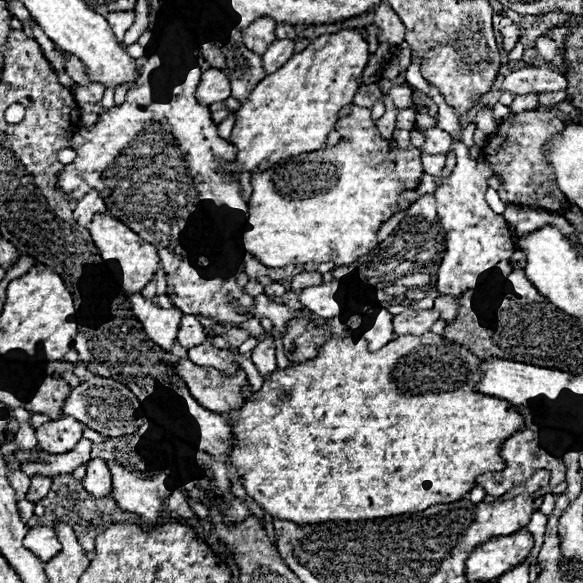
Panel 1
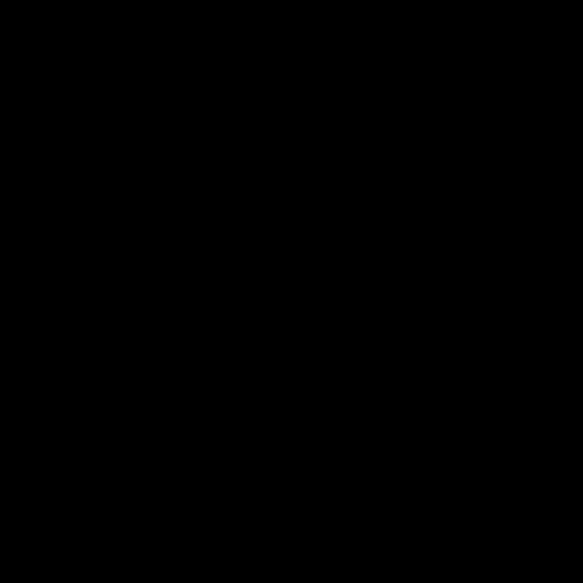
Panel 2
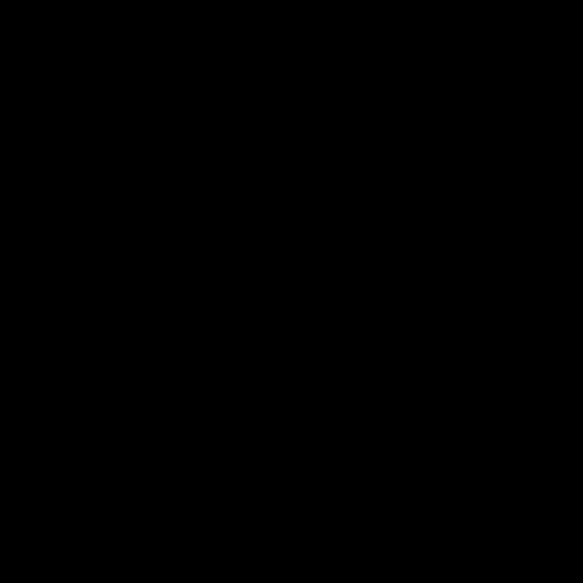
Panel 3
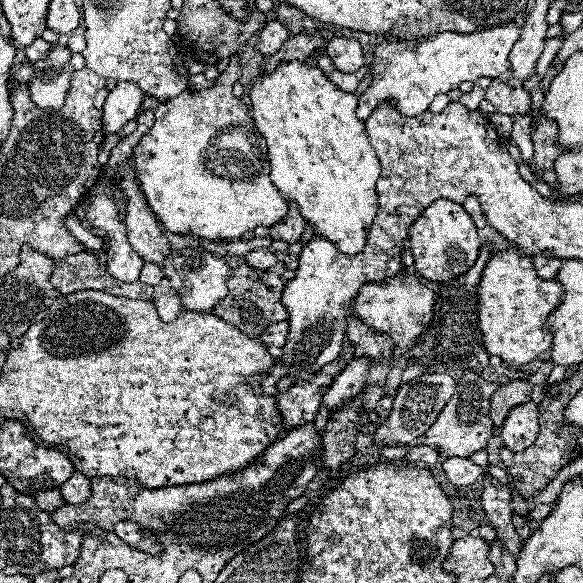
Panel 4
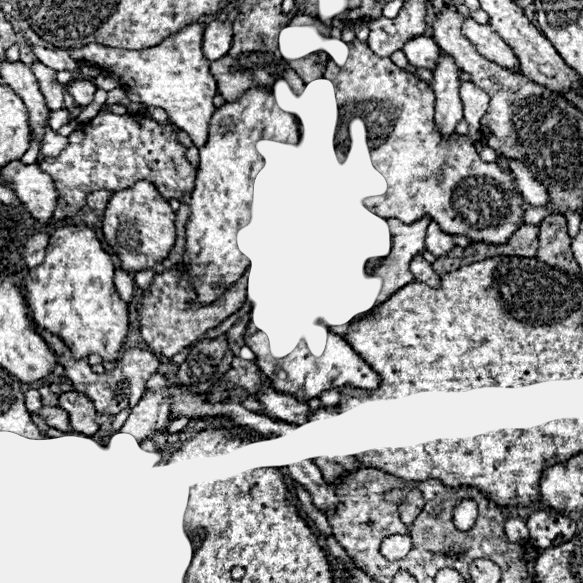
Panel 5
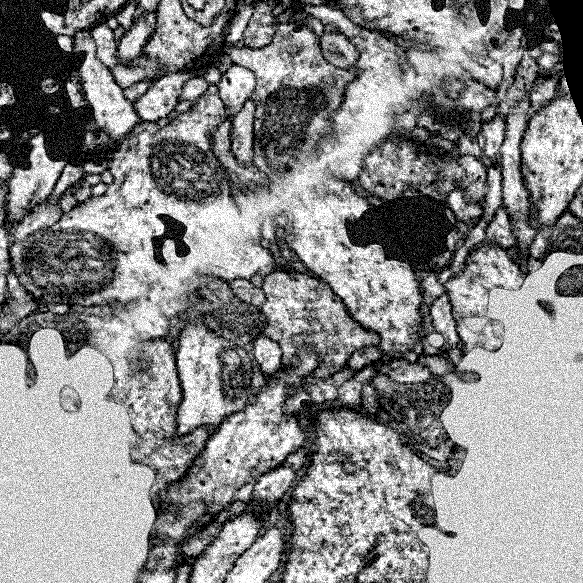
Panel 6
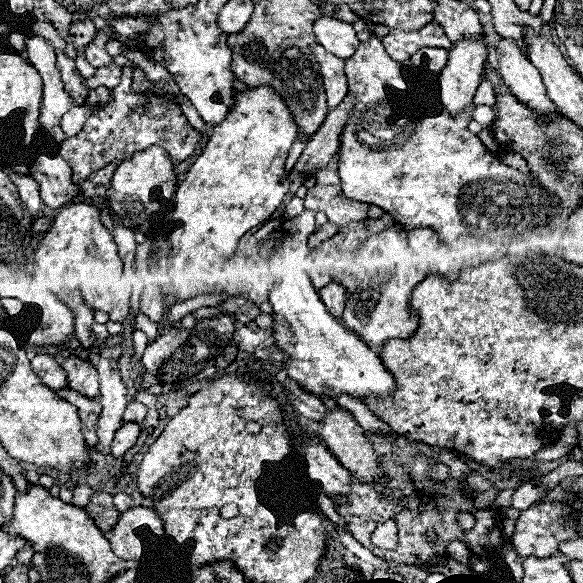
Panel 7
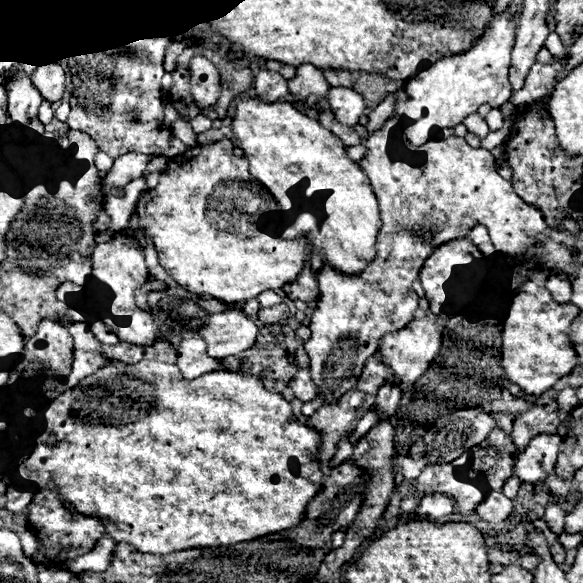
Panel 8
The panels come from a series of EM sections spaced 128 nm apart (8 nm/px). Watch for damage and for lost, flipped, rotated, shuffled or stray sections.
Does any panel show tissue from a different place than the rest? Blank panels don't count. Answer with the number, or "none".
none

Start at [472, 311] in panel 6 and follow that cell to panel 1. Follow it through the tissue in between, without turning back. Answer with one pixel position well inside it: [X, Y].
[38, 324]

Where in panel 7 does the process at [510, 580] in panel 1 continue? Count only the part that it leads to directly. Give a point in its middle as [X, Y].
[549, 580]

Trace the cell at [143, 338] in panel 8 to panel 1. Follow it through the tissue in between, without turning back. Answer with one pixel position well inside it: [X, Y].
[478, 239]

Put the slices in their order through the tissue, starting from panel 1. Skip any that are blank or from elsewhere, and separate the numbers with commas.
1, 8, 4, 5, 7, 6

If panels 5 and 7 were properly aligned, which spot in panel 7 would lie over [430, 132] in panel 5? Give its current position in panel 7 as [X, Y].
[439, 137]

